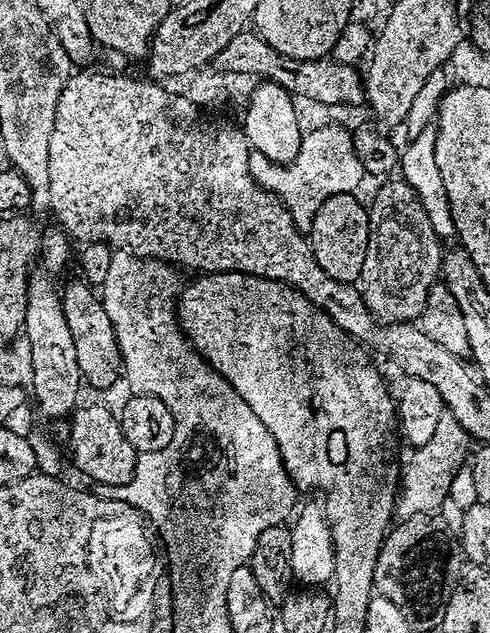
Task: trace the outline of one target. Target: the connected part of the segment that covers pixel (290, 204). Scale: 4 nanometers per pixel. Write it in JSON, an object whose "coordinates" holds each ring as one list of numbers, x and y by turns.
{"coordinates":[[329,123,326,127,317,127,314,131,306,130,301,136,301,144,291,162,272,163,263,153,250,150,249,172,260,187,267,188,280,199,291,213,298,231,307,233,312,230,314,215,319,205,327,197,356,192,365,172,356,155,350,128,336,127]]}

